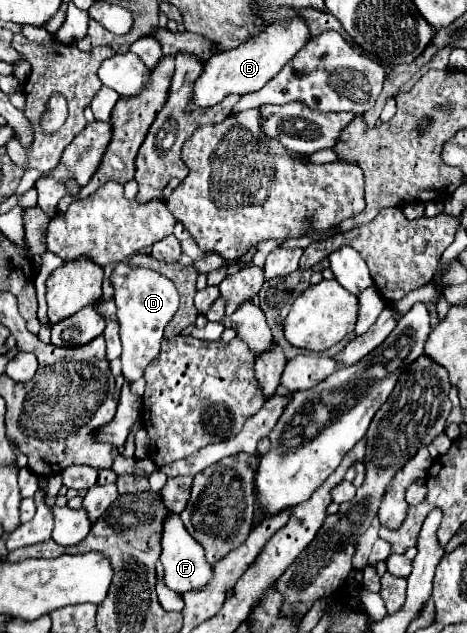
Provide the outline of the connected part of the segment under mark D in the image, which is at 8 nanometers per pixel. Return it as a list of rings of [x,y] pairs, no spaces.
[[[125,262],[117,264],[109,282],[115,290],[115,304],[117,304],[117,320],[121,324],[121,366],[127,384],[135,382],[143,376],[147,364],[159,354],[159,346],[163,340],[163,328],[175,316],[179,308],[179,292],[169,278],[155,274],[147,268],[129,268]]]

